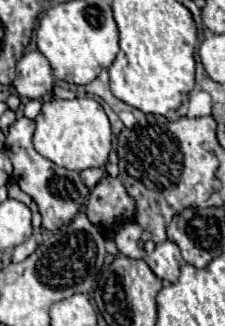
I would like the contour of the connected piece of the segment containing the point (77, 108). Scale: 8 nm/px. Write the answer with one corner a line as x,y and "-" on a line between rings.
87,96
73,100
47,100
35,118
35,124
33,146
41,156
75,172
83,172
87,168
105,168
112,150
112,130
109,118
97,100

